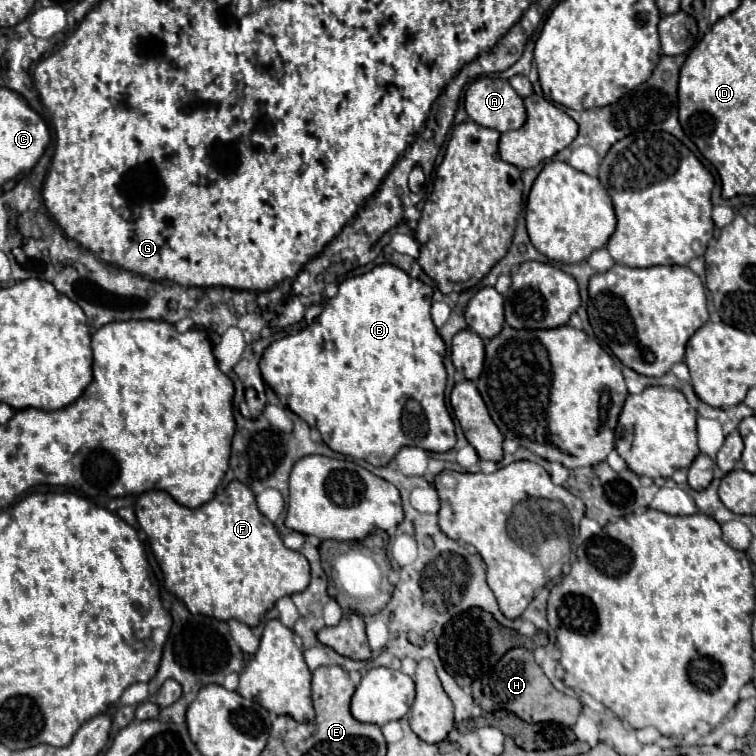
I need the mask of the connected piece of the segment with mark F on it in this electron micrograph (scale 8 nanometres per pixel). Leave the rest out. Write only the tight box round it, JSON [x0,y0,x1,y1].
[134,482,310,626]

